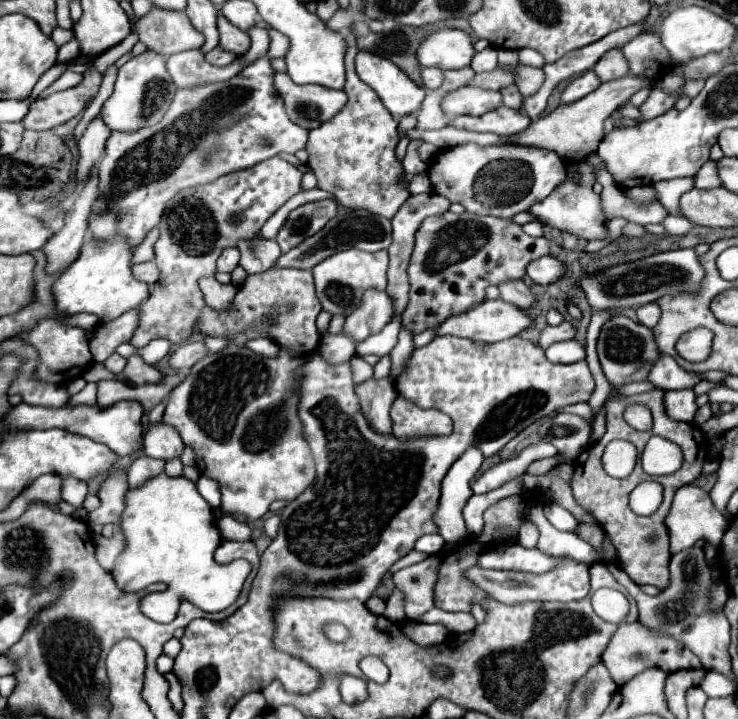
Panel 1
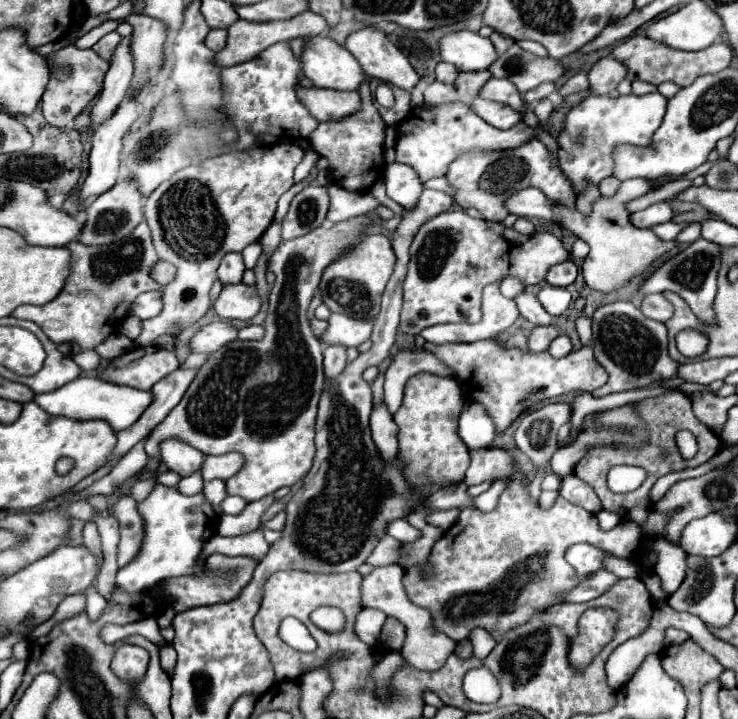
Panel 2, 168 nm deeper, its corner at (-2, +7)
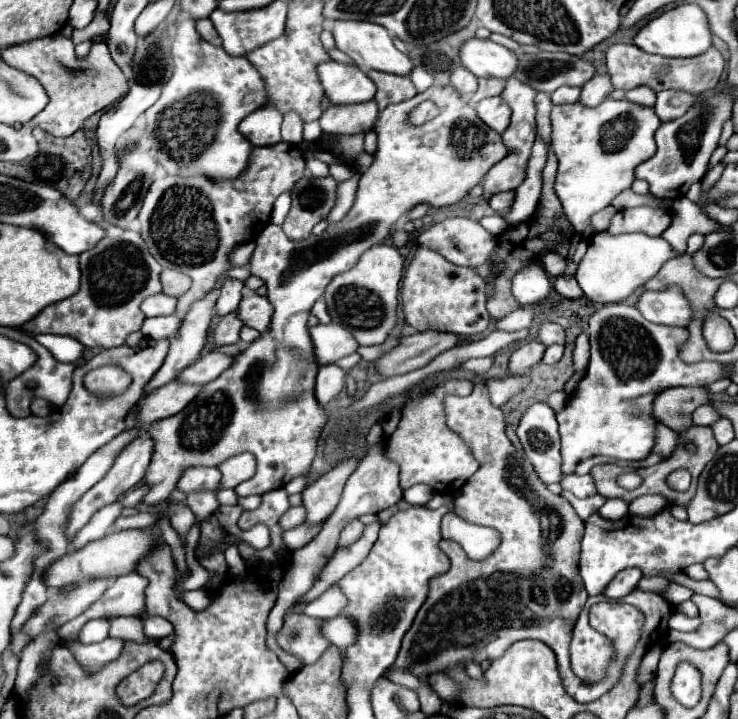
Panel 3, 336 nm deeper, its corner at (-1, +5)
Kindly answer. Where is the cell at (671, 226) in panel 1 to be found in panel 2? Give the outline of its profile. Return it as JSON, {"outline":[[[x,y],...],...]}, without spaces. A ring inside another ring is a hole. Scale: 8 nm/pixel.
{"outline":[[[693,222],[693,224],[689,224],[689,226],[677,236],[677,242],[679,242],[679,244],[693,244],[693,242],[699,240],[699,238],[701,238],[701,224]]]}

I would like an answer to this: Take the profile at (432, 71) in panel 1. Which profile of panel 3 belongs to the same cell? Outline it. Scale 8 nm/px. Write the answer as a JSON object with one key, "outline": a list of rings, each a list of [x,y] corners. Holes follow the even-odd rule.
{"outline":[[[458,66],[452,74],[450,74],[450,84],[458,90],[458,94],[472,94],[474,90],[476,90],[476,86],[478,86],[478,82],[476,82],[476,76],[472,74],[472,72],[468,72],[466,68],[462,68],[462,66]]]}

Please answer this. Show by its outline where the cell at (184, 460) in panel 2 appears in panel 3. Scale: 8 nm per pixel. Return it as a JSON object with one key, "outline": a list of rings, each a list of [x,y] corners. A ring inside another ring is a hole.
{"outline":[[[192,466],[188,470],[184,470],[184,474],[178,480],[178,490],[182,492],[192,492],[192,490],[200,490],[200,488],[208,488],[208,490],[218,490],[218,482],[220,482],[220,472],[218,468],[204,468],[204,466]]]}

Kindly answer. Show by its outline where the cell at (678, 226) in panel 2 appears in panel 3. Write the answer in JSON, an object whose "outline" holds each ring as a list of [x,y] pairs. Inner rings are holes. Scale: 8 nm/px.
{"outline":[[[688,198],[674,200],[672,206],[672,224],[662,232],[662,238],[672,244],[676,250],[686,250],[686,240],[690,234],[710,234],[714,230],[722,230],[722,224],[710,220],[698,204]]]}

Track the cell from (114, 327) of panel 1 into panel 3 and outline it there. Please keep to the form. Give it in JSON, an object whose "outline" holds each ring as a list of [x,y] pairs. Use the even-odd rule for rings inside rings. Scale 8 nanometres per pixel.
{"outline":[[[160,292],[160,294],[154,294],[154,296],[146,298],[140,308],[142,308],[144,316],[148,316],[148,318],[150,318],[150,316],[174,314],[174,312],[176,312],[176,298]]]}

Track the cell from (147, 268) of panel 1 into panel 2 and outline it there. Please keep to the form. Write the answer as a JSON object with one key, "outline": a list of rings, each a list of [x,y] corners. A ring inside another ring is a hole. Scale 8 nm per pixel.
{"outline":[[[159,262],[155,268],[153,268],[153,280],[161,286],[167,286],[177,274],[177,268],[173,264],[167,264],[167,262]]]}

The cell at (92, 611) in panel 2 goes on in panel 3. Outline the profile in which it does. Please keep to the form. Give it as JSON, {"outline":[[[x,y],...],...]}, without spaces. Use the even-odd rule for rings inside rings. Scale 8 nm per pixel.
{"outline":[[[108,618],[88,620],[88,622],[82,626],[78,640],[80,640],[80,642],[86,642],[86,644],[100,642],[100,640],[104,640],[104,638],[108,636],[108,630],[110,630],[110,620],[108,620]]]}

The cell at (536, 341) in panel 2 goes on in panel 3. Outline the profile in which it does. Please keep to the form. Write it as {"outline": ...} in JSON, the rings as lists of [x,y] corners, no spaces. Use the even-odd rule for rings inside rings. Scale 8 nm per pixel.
{"outline":[[[538,340],[522,342],[510,356],[510,366],[508,366],[510,374],[518,374],[518,372],[524,372],[524,370],[536,366],[542,360],[544,350],[546,350],[546,346],[540,344]]]}

